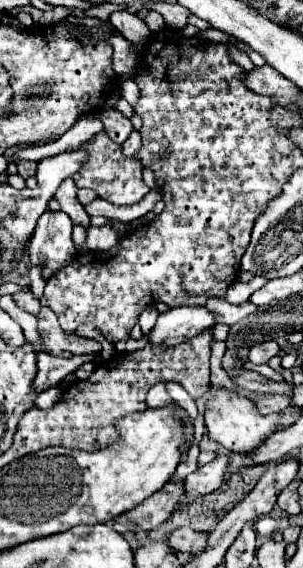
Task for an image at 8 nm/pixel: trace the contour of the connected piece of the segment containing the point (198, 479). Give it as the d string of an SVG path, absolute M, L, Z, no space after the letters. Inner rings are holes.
M219 454L213 462L201 466L197 472L189 474L185 478L185 496L181 500L181 506L191 504L197 496L205 496L215 492L223 484L223 470L227 470L229 456Z

